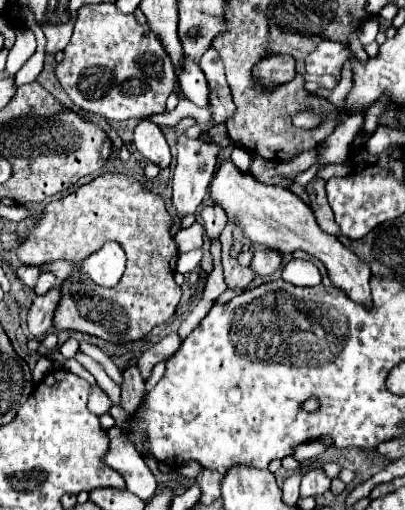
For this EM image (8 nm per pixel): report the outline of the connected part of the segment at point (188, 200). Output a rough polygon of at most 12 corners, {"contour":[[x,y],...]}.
{"contour":[[176,137],[172,203],[196,213],[229,142]]}

